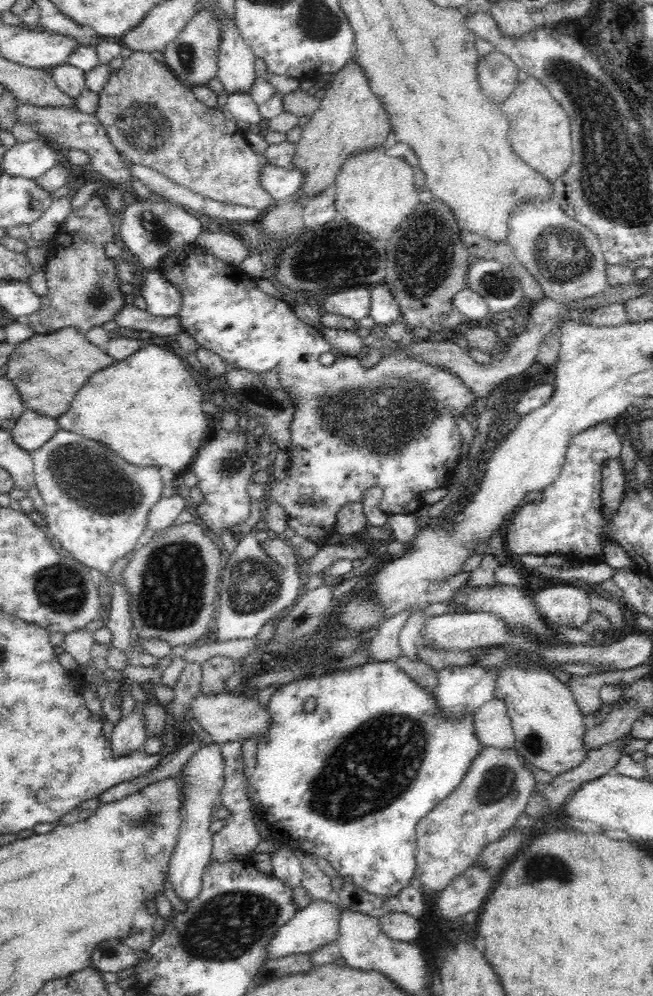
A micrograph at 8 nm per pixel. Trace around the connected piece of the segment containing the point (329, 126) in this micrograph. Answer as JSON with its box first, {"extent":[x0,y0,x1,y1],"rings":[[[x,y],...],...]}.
{"extent":[291,56,391,200],"rings":[[[352,56],[336,73],[330,85],[325,87],[325,95],[319,102],[318,110],[314,111],[303,127],[300,140],[295,143],[296,154],[291,166],[304,173],[298,198],[306,200],[328,191],[334,185],[341,166],[351,154],[384,144],[391,131],[388,120],[390,117],[384,109],[384,103],[372,93],[364,69],[360,69]]]}

